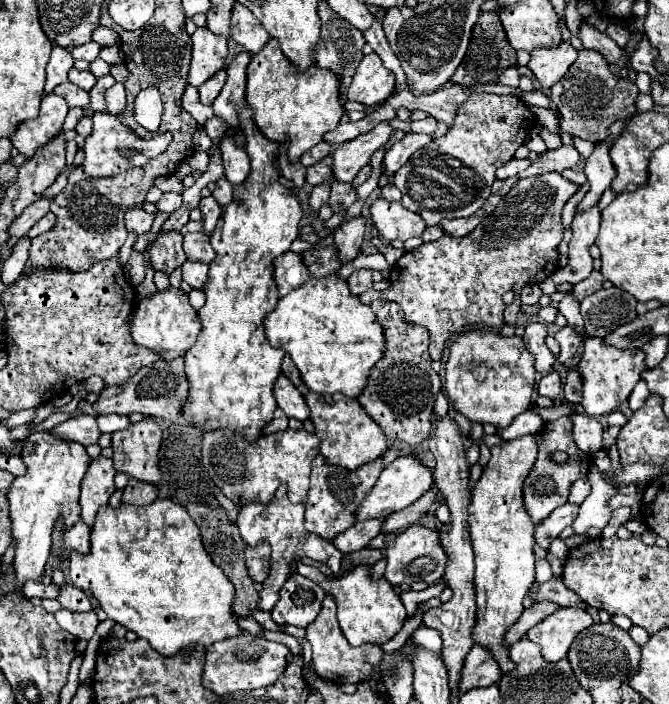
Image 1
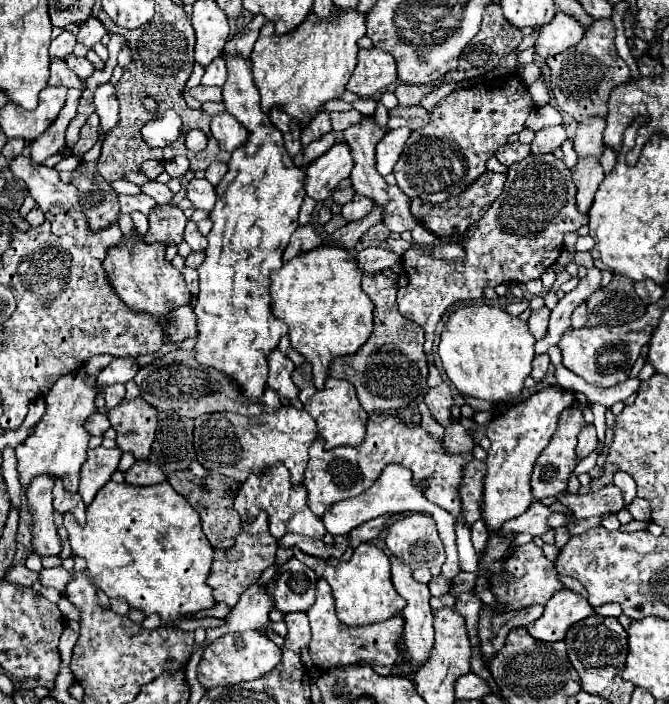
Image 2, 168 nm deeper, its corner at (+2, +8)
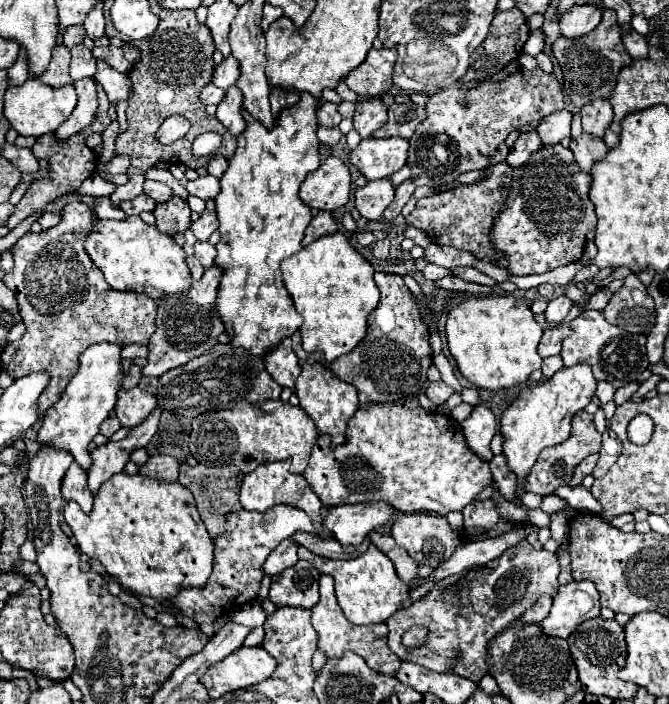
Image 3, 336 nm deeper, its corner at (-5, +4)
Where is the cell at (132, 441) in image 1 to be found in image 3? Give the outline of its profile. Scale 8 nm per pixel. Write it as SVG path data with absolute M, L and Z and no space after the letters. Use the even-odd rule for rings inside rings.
M136 386L130 390L118 392L118 402L116 402L114 414L122 426L132 428L132 426L144 422L154 408L156 408L156 398Z

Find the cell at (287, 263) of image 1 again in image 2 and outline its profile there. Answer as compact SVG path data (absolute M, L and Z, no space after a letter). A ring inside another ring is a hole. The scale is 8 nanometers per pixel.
M307 224L307 226L299 226L293 236L291 236L291 242L287 244L285 252L283 252L283 262L289 262L293 260L295 256L303 254L303 252L309 252L313 248L321 246L321 238L319 234Z

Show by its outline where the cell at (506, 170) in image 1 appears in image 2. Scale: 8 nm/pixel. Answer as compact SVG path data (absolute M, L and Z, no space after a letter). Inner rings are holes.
M515 142L515 144L505 144L497 150L497 160L505 166L511 166L519 160L523 160L525 156L529 156L529 146L527 144L521 144L521 142Z

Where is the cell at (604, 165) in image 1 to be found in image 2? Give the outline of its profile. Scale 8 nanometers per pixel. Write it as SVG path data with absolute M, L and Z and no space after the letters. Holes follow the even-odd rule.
M587 118L577 126L575 134L575 152L579 158L601 158L605 144L603 144L603 130L605 118Z

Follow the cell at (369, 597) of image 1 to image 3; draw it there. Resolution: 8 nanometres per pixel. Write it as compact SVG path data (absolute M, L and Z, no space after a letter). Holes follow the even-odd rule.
M370 544L368 550L354 560L328 560L328 558L312 554L310 550L302 546L298 548L298 558L308 560L318 572L330 574L334 578L338 604L344 616L354 624L386 622L388 616L392 616L400 608L400 602L408 598L408 586L396 576L392 560L380 554L380 550L374 544Z

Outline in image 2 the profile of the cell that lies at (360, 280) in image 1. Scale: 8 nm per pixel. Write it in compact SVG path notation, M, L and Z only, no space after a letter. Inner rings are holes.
M365 248L357 254L357 266L365 276L383 272L399 262L401 262L401 256L385 248Z

